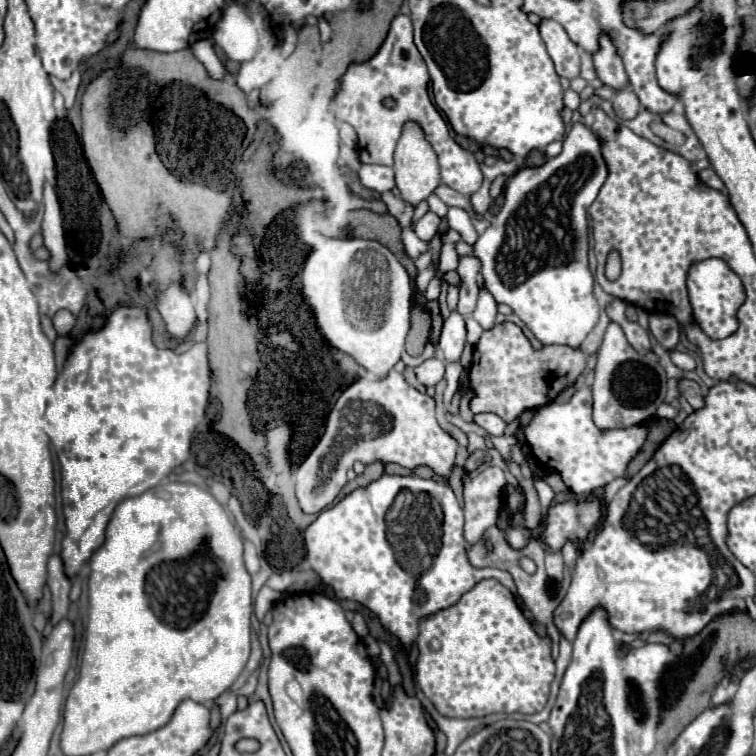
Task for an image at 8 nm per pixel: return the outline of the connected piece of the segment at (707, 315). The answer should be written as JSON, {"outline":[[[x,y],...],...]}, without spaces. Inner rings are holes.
{"outline":[[[710,257],[704,261],[692,263],[688,269],[686,287],[688,287],[688,297],[690,297],[694,319],[710,339],[724,339],[738,329],[736,313],[740,305],[744,303],[746,293],[744,293],[744,285],[740,277],[728,267],[724,259]]]}

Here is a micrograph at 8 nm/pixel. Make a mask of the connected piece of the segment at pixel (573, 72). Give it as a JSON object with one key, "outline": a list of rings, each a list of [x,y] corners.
{"outline":[[[544,19],[540,23],[540,35],[556,65],[556,73],[568,79],[578,77],[580,75],[580,51],[568,39],[568,33],[564,31],[564,27],[558,21]]]}

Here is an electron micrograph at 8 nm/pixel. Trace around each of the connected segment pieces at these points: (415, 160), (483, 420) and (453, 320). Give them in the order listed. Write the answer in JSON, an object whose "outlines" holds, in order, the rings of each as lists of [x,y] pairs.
{"outlines":[[[[408,121],[404,125],[402,135],[398,139],[396,153],[394,153],[394,171],[396,171],[396,185],[400,189],[402,199],[412,203],[412,205],[418,205],[422,199],[426,199],[442,183],[438,157],[436,157],[432,145],[428,143],[422,127],[414,121]]],[[[478,413],[474,419],[476,419],[476,423],[478,423],[480,427],[484,427],[490,435],[502,435],[502,433],[504,433],[506,423],[504,423],[500,417],[496,417],[496,413]]],[[[452,311],[450,317],[444,321],[438,347],[442,349],[446,361],[456,361],[456,359],[460,359],[464,345],[466,345],[464,317],[458,311]]]]}

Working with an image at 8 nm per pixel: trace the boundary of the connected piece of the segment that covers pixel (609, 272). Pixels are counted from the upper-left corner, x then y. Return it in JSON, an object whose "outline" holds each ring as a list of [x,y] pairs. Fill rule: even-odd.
{"outline":[[[610,251],[608,261],[606,261],[606,277],[608,279],[618,279],[618,275],[620,275],[620,253]]]}

